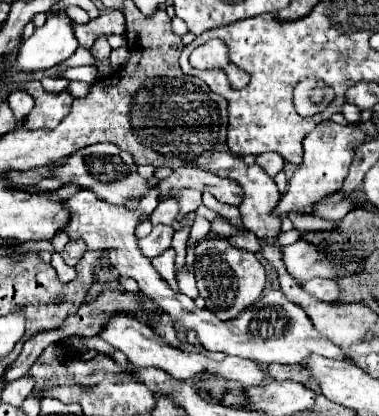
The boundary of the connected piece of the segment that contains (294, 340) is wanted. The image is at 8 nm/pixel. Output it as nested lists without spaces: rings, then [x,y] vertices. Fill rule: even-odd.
[[[80,190],[78,194],[70,196],[68,200],[64,200],[64,206],[70,212],[70,222],[64,228],[64,232],[74,240],[82,238],[88,244],[90,250],[106,250],[110,262],[120,270],[120,274],[134,278],[138,282],[140,290],[148,298],[152,298],[172,320],[176,320],[174,322],[176,330],[186,330],[188,332],[190,328],[194,328],[206,350],[226,352],[226,354],[232,354],[232,356],[250,358],[250,360],[264,362],[264,364],[272,364],[272,362],[278,362],[278,364],[306,364],[310,354],[320,354],[324,358],[334,358],[334,360],[348,360],[346,352],[340,346],[332,344],[324,334],[320,334],[314,328],[308,314],[300,306],[290,302],[280,290],[270,290],[268,294],[258,298],[252,306],[248,306],[248,310],[244,310],[232,322],[216,320],[216,316],[210,310],[198,310],[188,296],[174,292],[160,278],[160,274],[154,270],[150,260],[140,252],[138,238],[134,234],[140,214],[150,216],[152,210],[158,206],[156,190],[150,190],[148,196],[142,198],[136,212],[130,212],[124,206],[108,204],[108,202],[100,200],[90,190]]]

